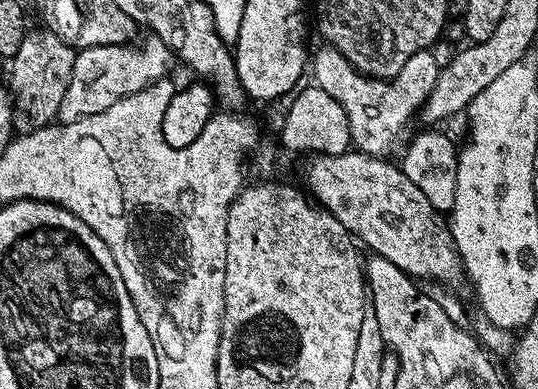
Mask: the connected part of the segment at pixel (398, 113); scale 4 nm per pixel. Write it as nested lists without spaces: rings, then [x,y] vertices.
[[[322,45],[312,55],[313,82],[330,98],[335,98],[347,117],[351,144],[363,155],[377,157],[389,156],[389,151],[398,143],[398,138],[406,131],[410,118],[421,112],[428,93],[432,93],[432,85],[436,85],[440,62],[433,50],[413,53],[404,69],[392,80],[371,79],[354,70],[337,48]]]

